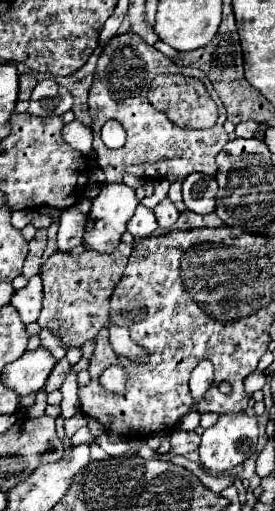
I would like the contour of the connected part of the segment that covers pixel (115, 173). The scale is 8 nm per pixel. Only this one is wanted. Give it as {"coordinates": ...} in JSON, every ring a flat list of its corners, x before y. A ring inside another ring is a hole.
{"coordinates":[[132,31,114,37,102,49,88,105,92,115,94,153,100,169,104,171,106,183,122,183,122,177,126,173,146,179,168,179,168,181,182,181,186,175,196,171,206,175,216,175,216,155,228,143,228,135,222,129,222,123,226,121,226,109,220,103,218,93,214,91,210,79,200,69,176,67,176,63,172,63,164,53,160,53,156,47,148,43,142,43,142,39],[158,73,184,73,198,77,218,103,218,113,220,113,218,123,202,131,192,131,188,127,178,127,176,123,170,123,170,119,166,119,166,115,154,109,146,99,150,83],[108,119,120,121,120,125,128,135,122,149,108,149,100,139,100,129]]}

